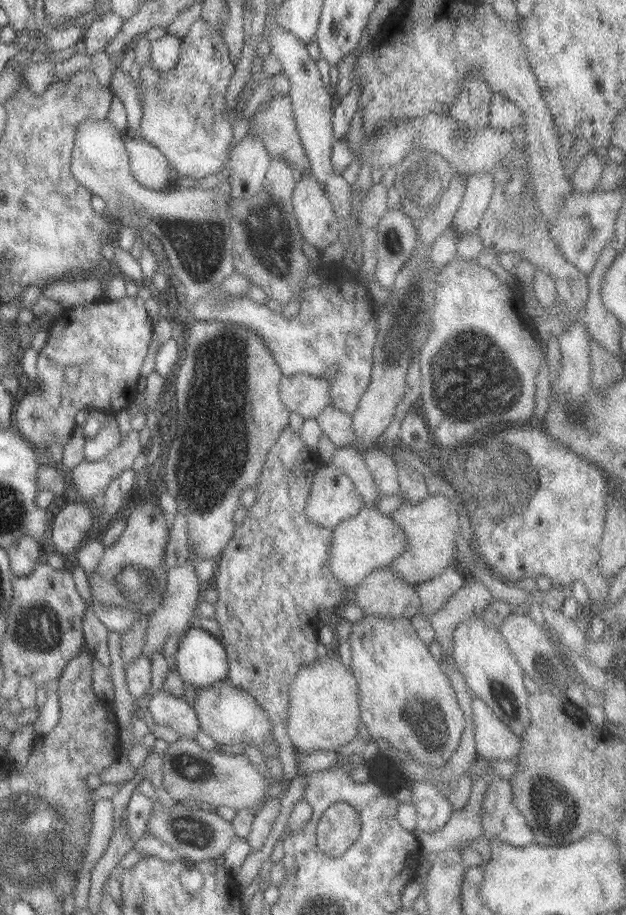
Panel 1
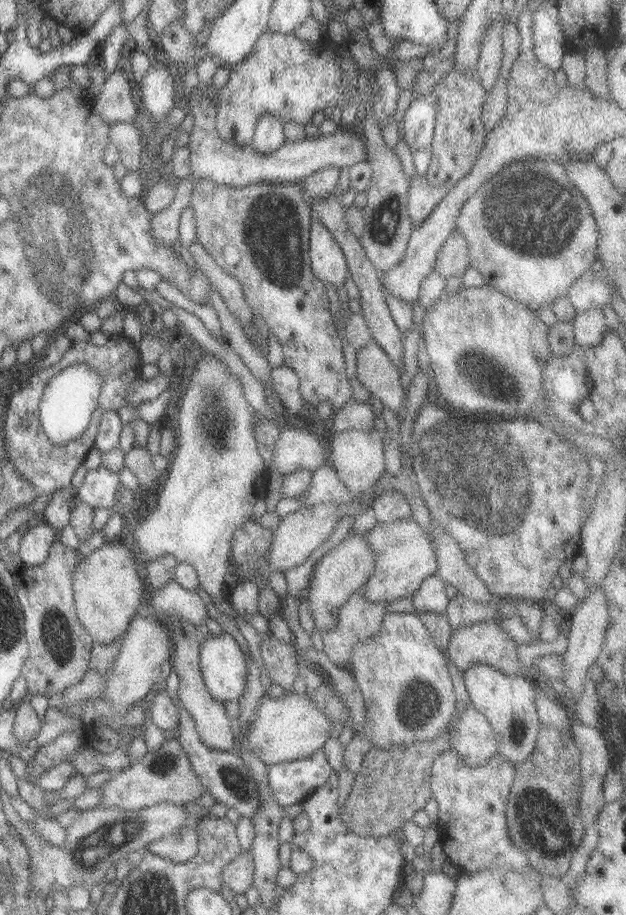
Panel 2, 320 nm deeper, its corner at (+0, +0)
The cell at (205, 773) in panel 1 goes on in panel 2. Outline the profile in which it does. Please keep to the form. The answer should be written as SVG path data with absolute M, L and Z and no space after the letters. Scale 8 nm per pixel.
M175 739L163 741L158 750L145 753L141 759L131 762L123 770L111 771L110 776L111 778L100 786L99 807L102 809L135 812L159 803L183 807L185 804L195 803L195 800L207 794L193 775L187 756Z

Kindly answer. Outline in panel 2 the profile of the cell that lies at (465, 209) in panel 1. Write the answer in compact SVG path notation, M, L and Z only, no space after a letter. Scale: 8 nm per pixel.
M453 230L437 252L435 273L448 283L456 284L467 268L467 247L462 234Z

